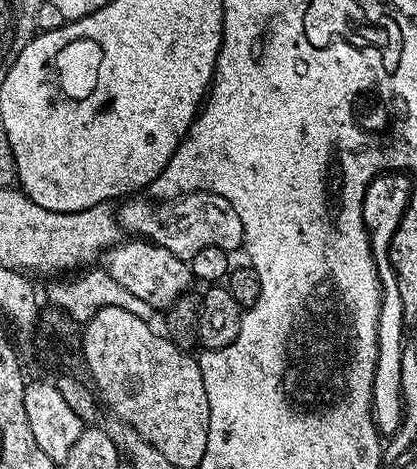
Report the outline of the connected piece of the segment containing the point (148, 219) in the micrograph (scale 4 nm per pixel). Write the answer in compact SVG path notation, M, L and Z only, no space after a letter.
M199 191L163 202L144 199L127 200L124 203L127 204L118 211L119 224L132 232L129 234L151 240L182 260L189 261L201 247L218 246L226 252L234 253L243 246L240 215L237 215L232 203L223 196Z

